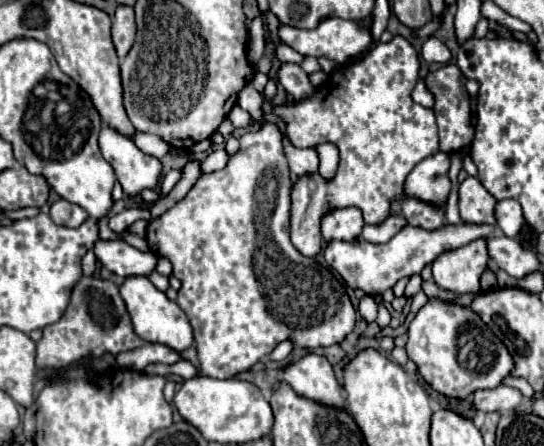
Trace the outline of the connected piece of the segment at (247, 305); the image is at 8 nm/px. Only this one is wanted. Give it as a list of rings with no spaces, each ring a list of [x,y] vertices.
[[[265,122],[259,128],[259,132],[247,132],[247,134],[241,136],[239,152],[229,158],[229,162],[227,162],[227,166],[223,170],[217,170],[217,172],[211,172],[211,174],[203,174],[181,202],[177,202],[171,210],[167,210],[157,220],[151,220],[149,226],[147,226],[149,250],[153,254],[157,254],[157,256],[167,258],[173,264],[173,276],[177,280],[181,280],[181,288],[177,292],[177,304],[189,316],[189,322],[193,326],[197,354],[199,354],[199,362],[201,362],[199,374],[203,374],[203,376],[209,376],[209,378],[233,378],[235,374],[239,374],[243,370],[249,370],[255,362],[259,362],[261,358],[271,354],[273,348],[279,342],[283,342],[283,340],[291,340],[295,346],[301,346],[301,348],[317,348],[317,346],[341,344],[347,338],[347,334],[351,334],[353,328],[355,328],[357,314],[355,314],[355,308],[351,306],[351,300],[349,300],[345,288],[343,288],[343,294],[341,294],[341,282],[329,270],[319,266],[315,260],[309,260],[303,254],[299,254],[297,248],[289,240],[291,188],[293,188],[293,182],[291,182],[291,172],[289,172],[287,158],[285,158],[285,152],[283,152],[283,132],[279,130],[279,126],[275,122]]]

